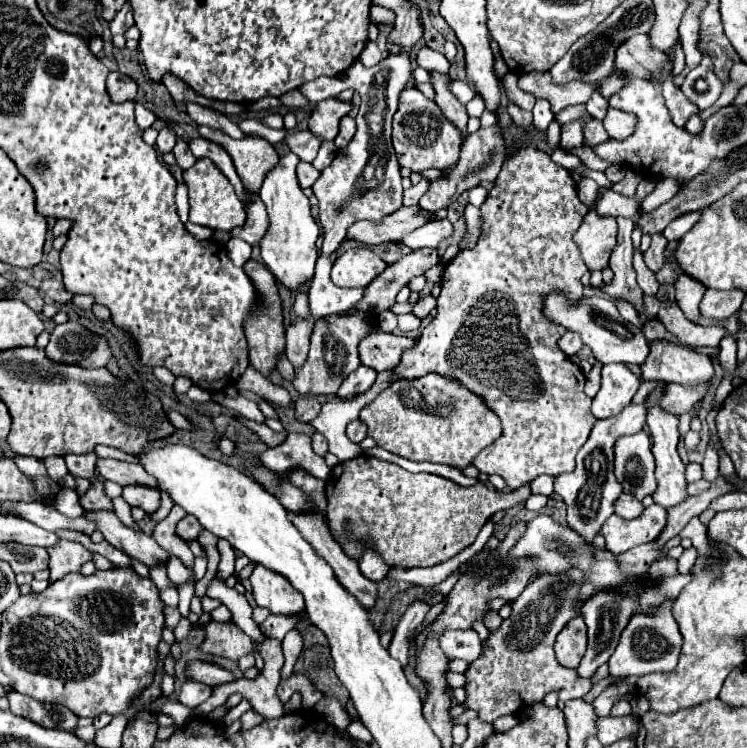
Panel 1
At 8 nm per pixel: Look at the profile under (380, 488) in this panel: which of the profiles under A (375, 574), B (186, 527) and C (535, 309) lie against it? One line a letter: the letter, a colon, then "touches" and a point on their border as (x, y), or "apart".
A: touches (378, 554)
B: apart
C: touches (518, 487)

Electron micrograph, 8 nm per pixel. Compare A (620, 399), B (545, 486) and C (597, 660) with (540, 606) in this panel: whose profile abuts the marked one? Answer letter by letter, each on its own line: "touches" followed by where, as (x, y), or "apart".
A: apart
B: apart
C: touches (581, 675)

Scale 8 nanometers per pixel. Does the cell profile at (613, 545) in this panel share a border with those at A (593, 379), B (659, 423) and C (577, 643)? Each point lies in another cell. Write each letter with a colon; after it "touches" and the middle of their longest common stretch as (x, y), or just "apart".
A: apart
B: touches (660, 505)
C: apart

